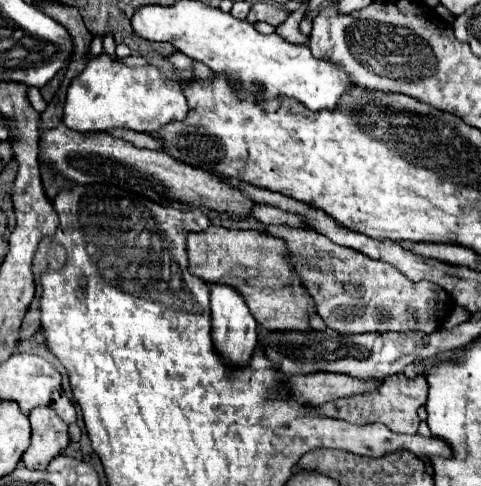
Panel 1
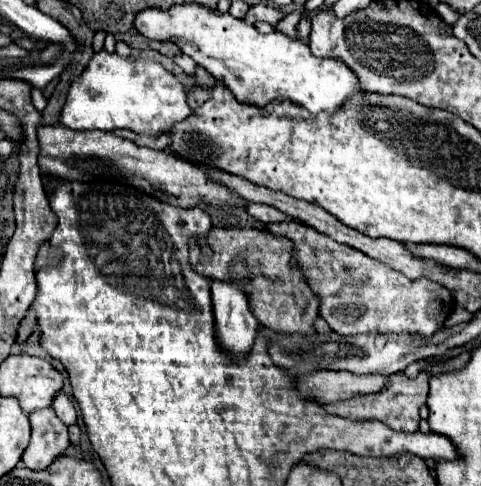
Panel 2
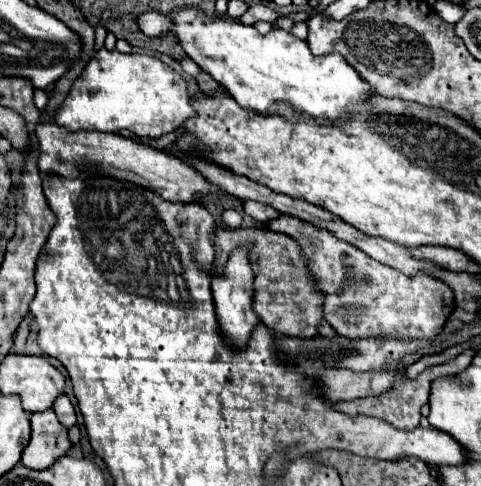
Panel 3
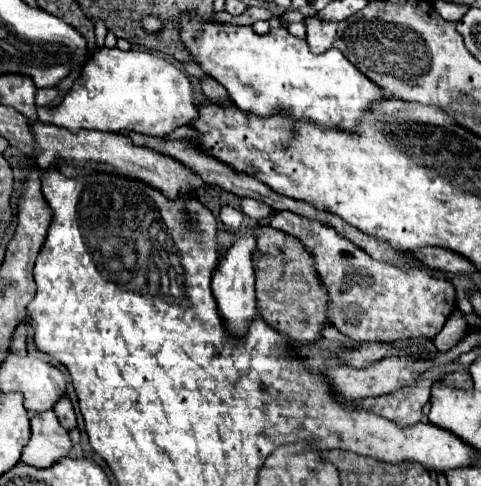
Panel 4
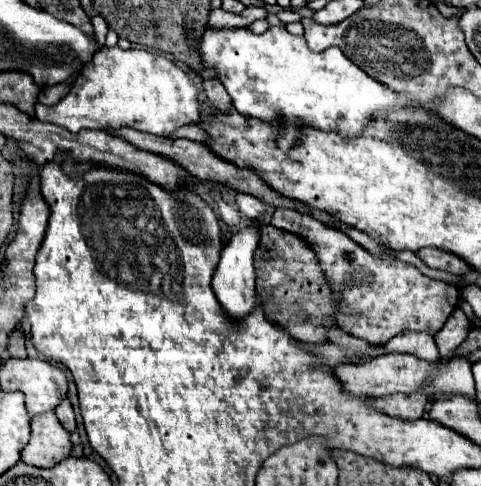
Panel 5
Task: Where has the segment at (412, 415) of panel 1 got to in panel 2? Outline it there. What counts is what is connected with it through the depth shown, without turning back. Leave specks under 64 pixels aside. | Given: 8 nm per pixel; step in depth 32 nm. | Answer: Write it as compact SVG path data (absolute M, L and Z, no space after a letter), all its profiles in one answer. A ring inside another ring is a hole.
M430 370L420 372L414 380L406 378L402 372L400 374L392 374L388 378L388 384L376 392L376 394L366 394L366 396L356 396L350 400L340 400L340 402L332 402L326 404L324 410L336 416L342 416L346 420L382 420L384 424L388 424L390 428L394 428L396 432L416 432L418 430L418 422L420 422L420 406L426 404L426 396L428 396L428 378L430 378Z

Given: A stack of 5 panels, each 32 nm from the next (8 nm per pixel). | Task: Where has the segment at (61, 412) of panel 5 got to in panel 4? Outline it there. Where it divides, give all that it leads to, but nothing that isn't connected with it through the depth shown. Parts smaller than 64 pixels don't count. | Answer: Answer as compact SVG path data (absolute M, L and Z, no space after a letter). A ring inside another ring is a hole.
M62 396L56 404L54 404L54 412L60 420L60 424L66 428L66 430L72 430L76 426L76 414L74 414L74 408L70 404L70 400L66 396Z

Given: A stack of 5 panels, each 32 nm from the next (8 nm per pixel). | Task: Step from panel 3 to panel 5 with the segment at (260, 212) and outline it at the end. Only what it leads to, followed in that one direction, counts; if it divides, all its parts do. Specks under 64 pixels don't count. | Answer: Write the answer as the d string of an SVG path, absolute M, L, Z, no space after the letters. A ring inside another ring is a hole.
M238 194L238 196L236 196L236 202L238 202L238 210L240 210L244 216L252 218L252 220L258 220L262 214L266 214L266 204L260 202L260 200L254 198L254 196Z

